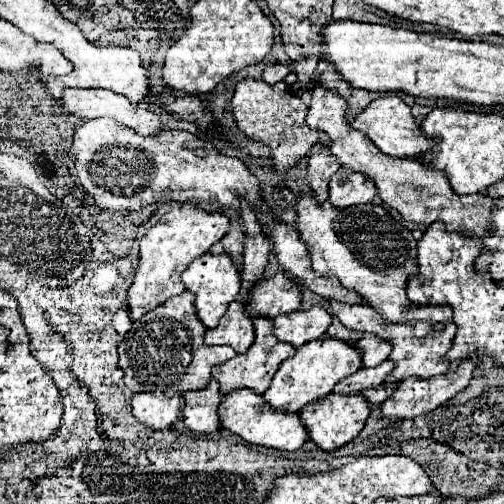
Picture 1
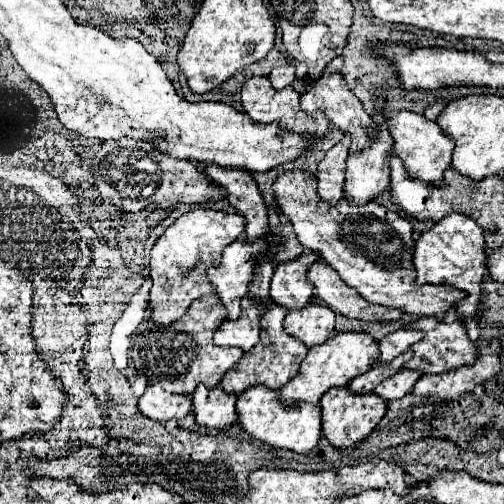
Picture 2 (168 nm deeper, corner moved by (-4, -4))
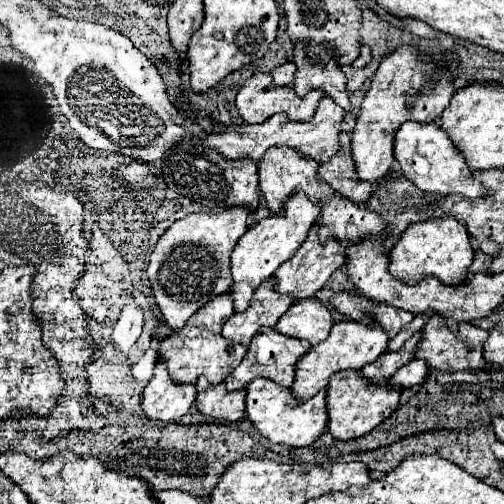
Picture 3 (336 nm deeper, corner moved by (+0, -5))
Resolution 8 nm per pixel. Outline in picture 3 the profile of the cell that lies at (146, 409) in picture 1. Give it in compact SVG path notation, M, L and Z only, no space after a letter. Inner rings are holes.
M159 357L152 379L148 381L142 397L142 409L148 419L174 421L188 413L196 399L196 387L186 383L174 383L162 368L164 360Z

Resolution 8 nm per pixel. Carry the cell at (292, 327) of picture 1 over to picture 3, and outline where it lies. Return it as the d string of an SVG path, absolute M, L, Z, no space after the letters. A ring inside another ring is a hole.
M316 297L300 299L296 305L292 305L292 309L288 309L288 313L276 325L276 331L280 331L282 335L306 339L312 345L324 341L330 329L332 329L330 311Z

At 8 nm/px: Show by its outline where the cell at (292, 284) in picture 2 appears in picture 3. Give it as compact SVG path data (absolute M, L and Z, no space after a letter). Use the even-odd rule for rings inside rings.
M320 223L312 225L310 233L304 241L304 245L288 259L284 261L278 271L274 273L276 279L278 279L278 285L276 285L276 291L278 293L288 293L288 295L294 295L296 299L304 299L304 297L310 297L314 295L316 291L320 291L324 287L324 283L330 279L330 275L342 267L346 263L346 245L350 241L336 241L336 239L328 239L328 243L320 243L318 239L318 227Z

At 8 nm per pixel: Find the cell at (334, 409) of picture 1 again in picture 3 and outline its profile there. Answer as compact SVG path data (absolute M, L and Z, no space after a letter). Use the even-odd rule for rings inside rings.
M338 371L328 383L328 431L342 441L362 437L380 425L388 415L394 413L400 401L402 389L390 383L370 383L362 377L362 371Z

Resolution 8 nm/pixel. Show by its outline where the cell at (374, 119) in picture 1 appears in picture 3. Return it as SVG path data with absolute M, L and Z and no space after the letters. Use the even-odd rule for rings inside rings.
M416 121L404 123L396 133L394 157L400 163L402 175L422 191L440 193L440 195L458 193L458 195L464 195L470 199L486 197L492 193L492 189L484 187L480 181L474 179L474 171L468 169L464 155L450 141L448 133L442 127L438 127L436 123L428 123L428 125L420 125Z

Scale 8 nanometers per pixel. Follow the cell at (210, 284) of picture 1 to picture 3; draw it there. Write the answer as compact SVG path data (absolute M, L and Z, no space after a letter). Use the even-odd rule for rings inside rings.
M292 193L288 199L284 199L282 213L258 221L240 237L238 245L232 251L234 285L230 289L230 295L234 297L234 311L248 309L252 293L260 287L262 281L270 279L286 259L290 259L296 253L296 249L304 243L318 215L320 215L320 203L312 203L304 193Z

